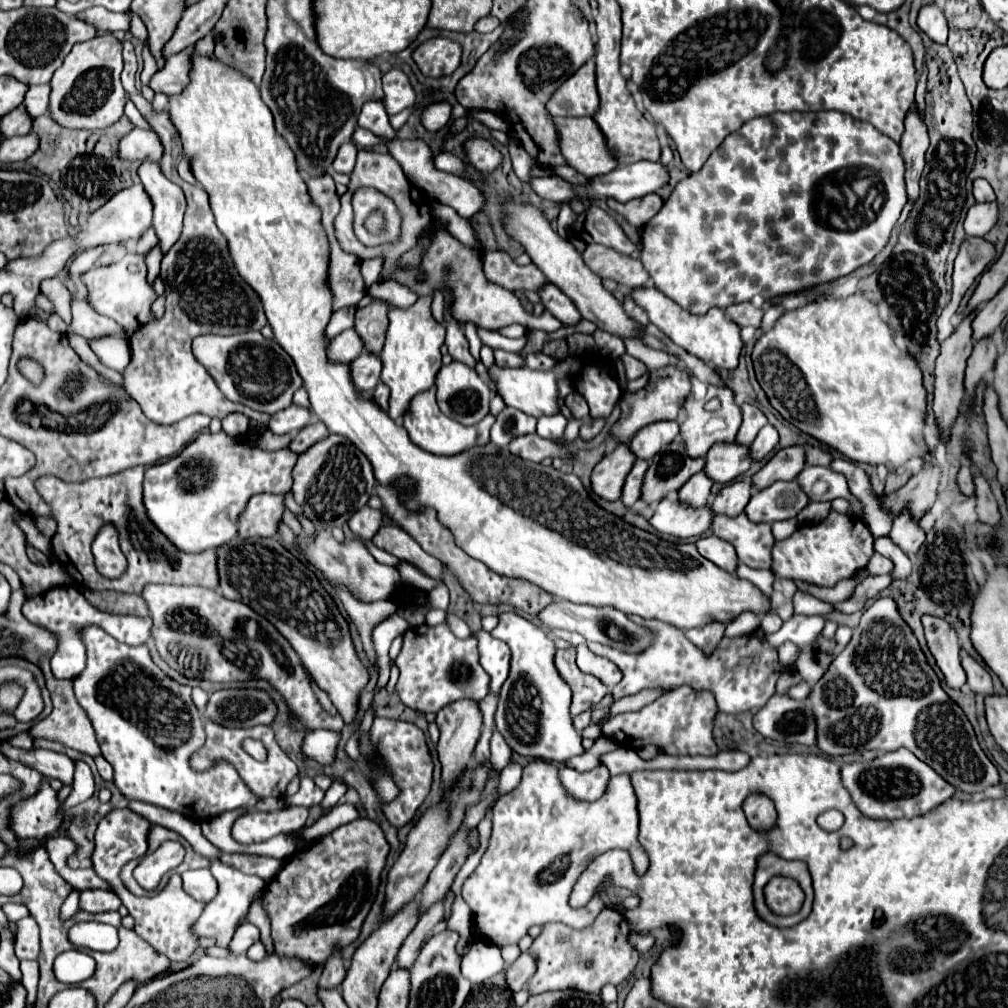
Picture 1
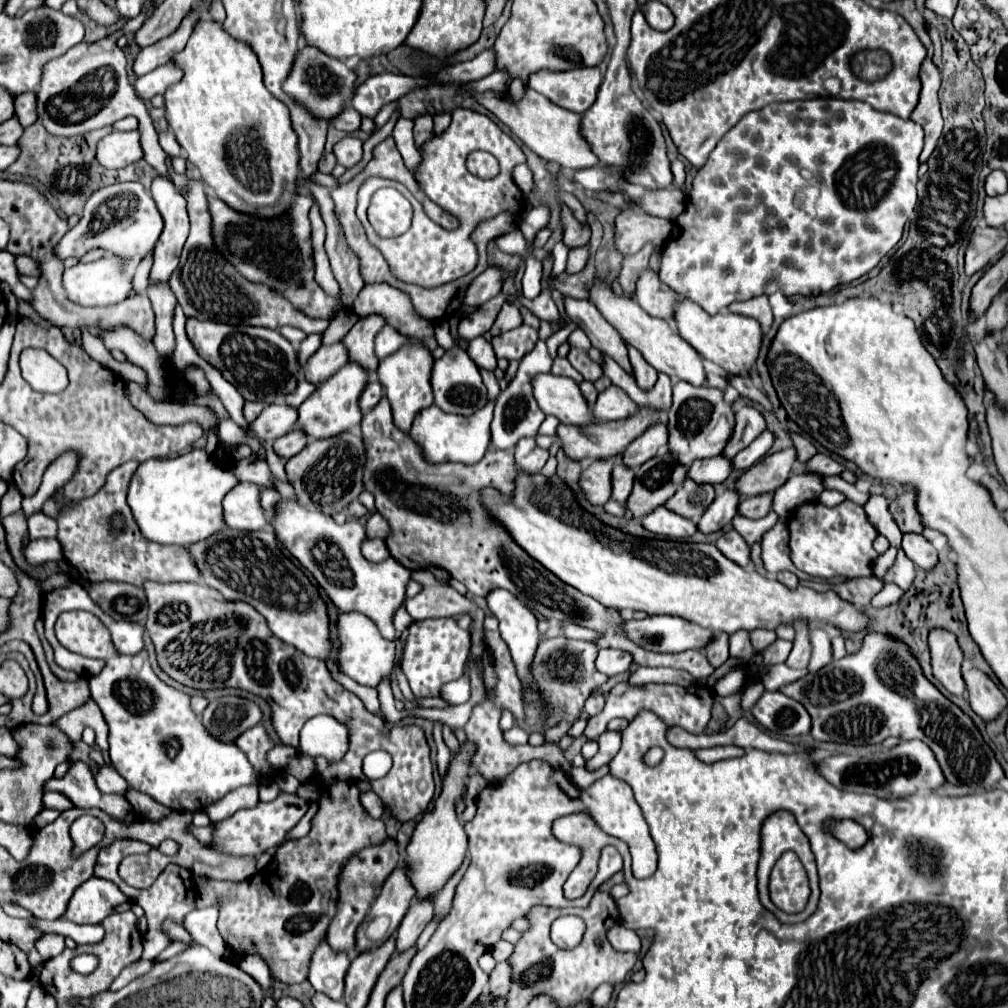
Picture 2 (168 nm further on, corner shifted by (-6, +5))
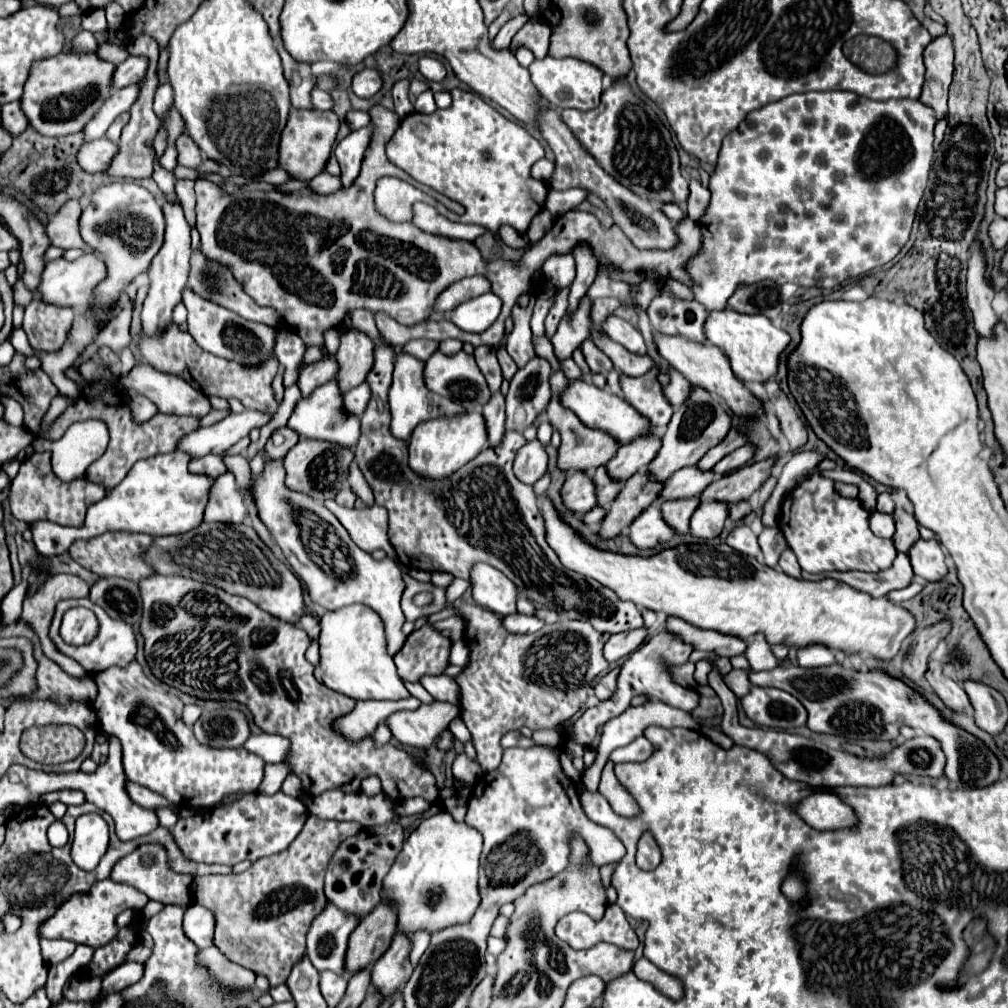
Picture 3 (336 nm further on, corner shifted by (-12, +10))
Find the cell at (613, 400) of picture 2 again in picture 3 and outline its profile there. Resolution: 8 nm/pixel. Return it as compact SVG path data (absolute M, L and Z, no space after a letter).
M656 368L638 378L620 374L620 388L622 388L624 400L632 408L636 408L644 418L648 418L652 428L662 428L670 422L672 406L662 396L656 376L658 376Z

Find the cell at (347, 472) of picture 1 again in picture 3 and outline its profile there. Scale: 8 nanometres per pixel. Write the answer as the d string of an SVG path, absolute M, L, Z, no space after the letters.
M300 440L284 458L284 470L286 470L286 486L296 492L304 492L310 498L318 502L326 502L336 498L336 494L342 490L342 486L348 482L348 468L354 460L354 450L344 448L332 442L324 440Z

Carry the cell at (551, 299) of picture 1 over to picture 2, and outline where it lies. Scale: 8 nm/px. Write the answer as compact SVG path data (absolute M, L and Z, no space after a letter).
M566 297L566 315L588 335L592 347L600 349L604 355L612 357L622 365L622 369L632 371L628 361L628 347L620 333L602 317L602 313L586 299Z

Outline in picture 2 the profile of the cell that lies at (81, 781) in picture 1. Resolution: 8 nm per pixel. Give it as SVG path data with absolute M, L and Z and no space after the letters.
M102 767L100 773L96 775L96 785L102 793L118 793L118 795L126 795L130 785L124 781L124 777L120 777L116 773L116 769L112 767Z

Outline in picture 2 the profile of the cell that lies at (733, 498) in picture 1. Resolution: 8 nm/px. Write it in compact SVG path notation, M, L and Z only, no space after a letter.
M726 491L724 495L716 497L714 503L704 511L704 515L700 517L698 521L698 531L704 533L704 535L710 535L710 533L716 533L720 531L726 523L732 521L732 517L738 513L738 503L740 503L740 497L736 491Z

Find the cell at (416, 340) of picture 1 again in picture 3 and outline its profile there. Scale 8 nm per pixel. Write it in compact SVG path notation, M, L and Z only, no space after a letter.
M398 352L396 358L394 358L394 382L390 386L390 394L388 394L388 404L390 404L390 412L392 412L392 424L390 424L390 430L396 438L402 438L402 440L408 440L412 430L424 422L424 420L430 420L430 418L438 418L438 416L452 416L456 412L464 412L462 408L458 408L458 404L454 404L452 400L446 400L442 396L434 396L424 380L422 380L422 372L424 372L424 366L422 366L422 360L418 360L416 356L412 354L406 354L406 352Z

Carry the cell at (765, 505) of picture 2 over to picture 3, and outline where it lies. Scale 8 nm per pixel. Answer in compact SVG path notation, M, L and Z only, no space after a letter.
M746 500L736 502L736 504L730 504L730 518L732 520L742 520L750 512L752 512L752 504L746 502Z

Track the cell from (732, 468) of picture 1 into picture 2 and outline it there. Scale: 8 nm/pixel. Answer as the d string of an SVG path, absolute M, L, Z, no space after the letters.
M712 457L708 461L694 461L688 467L686 479L692 479L696 483L708 483L708 485L716 485L722 483L732 471L732 461L726 457Z

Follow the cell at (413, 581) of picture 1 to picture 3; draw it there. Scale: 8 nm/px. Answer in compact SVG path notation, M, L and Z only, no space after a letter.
M455 578L451 585L446 589L446 608L453 606L454 602L466 592L470 587L470 582L461 578Z

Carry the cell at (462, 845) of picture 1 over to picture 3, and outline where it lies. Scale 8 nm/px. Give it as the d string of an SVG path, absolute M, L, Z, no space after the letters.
M396 932L388 952L372 966L372 984L374 988L380 990L382 998L394 994L396 988L410 978L412 974L410 950L412 950L412 940L406 938L406 934Z

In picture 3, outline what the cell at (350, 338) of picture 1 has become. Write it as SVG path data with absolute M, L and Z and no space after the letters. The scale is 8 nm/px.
M328 354L326 358L302 368L298 376L298 386L302 390L302 396L308 396L314 388L318 388L324 382L338 378L338 370L340 368L338 368L338 362L334 360L334 354Z

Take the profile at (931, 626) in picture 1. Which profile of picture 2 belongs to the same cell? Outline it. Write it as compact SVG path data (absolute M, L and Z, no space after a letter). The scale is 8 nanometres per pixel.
M934 629L930 633L930 665L932 675L944 685L952 695L966 699L966 685L962 681L962 651L956 645L956 637L944 629Z

